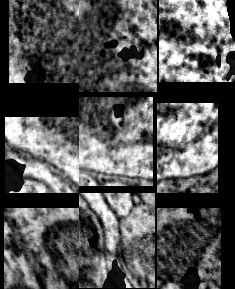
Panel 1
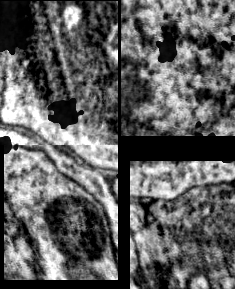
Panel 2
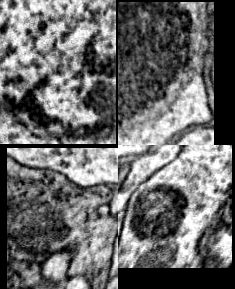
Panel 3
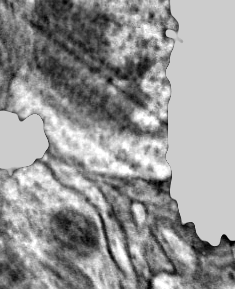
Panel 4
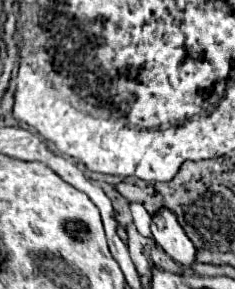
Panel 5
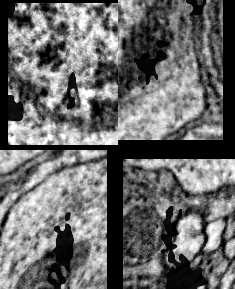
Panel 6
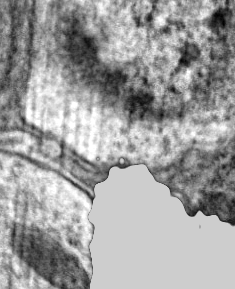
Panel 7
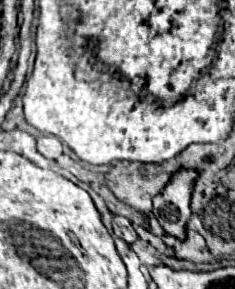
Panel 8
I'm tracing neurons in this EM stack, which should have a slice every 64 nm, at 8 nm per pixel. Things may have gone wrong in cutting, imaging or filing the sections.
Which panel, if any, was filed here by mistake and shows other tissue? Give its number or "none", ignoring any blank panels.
none

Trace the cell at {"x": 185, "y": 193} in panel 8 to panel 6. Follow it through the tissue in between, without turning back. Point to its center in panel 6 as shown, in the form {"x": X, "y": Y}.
{"x": 188, "y": 242}

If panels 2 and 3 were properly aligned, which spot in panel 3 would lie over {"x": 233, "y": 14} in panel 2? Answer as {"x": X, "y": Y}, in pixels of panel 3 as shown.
{"x": 2, "y": 22}

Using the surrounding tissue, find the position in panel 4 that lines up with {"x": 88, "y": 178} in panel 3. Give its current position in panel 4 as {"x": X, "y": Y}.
{"x": 152, "y": 175}

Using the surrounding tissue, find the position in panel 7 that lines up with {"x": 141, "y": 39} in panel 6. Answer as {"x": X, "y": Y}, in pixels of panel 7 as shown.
{"x": 81, "y": 44}

